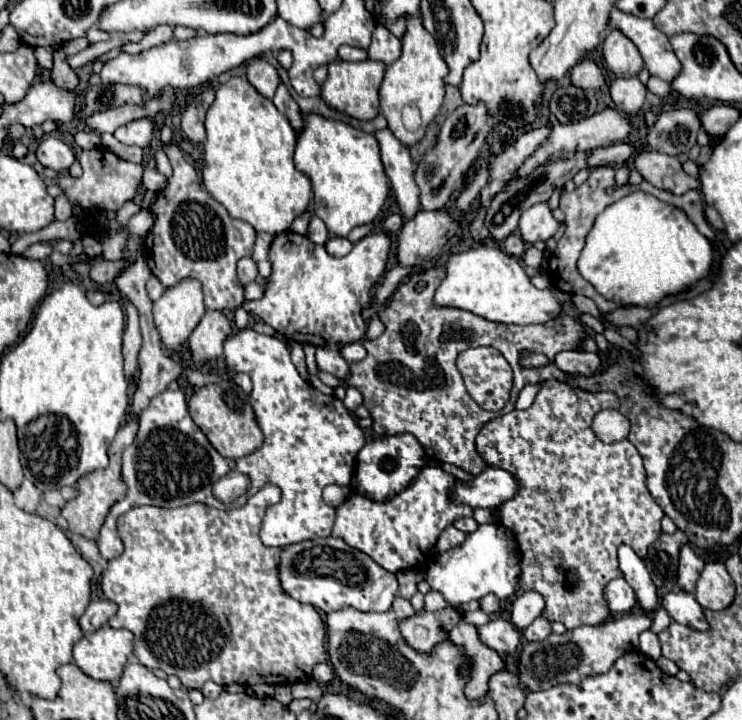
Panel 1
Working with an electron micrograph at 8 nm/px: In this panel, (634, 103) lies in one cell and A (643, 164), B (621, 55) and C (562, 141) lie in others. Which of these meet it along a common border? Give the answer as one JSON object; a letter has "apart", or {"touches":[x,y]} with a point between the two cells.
{"A":"apart","B":{"touches":[625,77]},"C":{"touches":[622,112]}}

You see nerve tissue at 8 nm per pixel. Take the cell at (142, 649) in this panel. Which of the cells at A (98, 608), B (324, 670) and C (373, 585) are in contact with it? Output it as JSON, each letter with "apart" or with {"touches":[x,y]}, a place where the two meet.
{"A":{"touches":[114,603]},"B":{"touches":[315,665]},"C":{"touches":[291,595]}}

